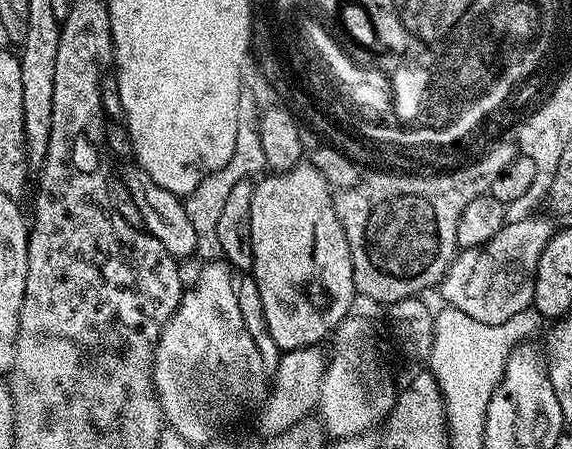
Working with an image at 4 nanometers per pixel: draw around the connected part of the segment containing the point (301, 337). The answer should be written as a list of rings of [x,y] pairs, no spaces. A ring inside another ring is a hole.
[[[301,162],[288,172],[271,172],[255,184],[251,207],[251,245],[255,263],[253,277],[260,288],[265,320],[277,346],[283,350],[310,348],[326,341],[352,311],[351,303],[357,300],[357,293],[349,242],[335,213],[333,192],[314,164]]]

